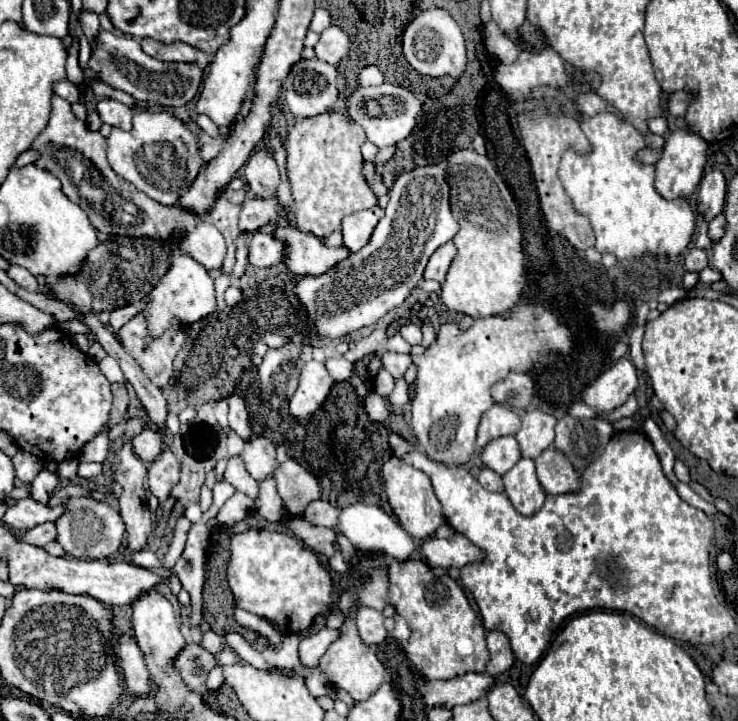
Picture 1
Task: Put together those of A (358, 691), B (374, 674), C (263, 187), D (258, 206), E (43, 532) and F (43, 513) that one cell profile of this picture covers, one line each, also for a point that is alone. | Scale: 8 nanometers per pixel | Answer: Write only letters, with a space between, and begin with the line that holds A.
A B
C
D
E
F

